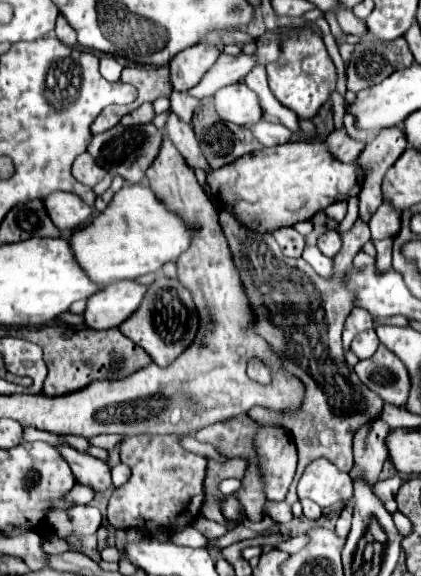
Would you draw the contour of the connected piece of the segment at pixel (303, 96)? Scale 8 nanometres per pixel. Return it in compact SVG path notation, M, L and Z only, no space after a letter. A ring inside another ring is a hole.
M302 31L298 35L294 33L282 33L284 39L284 51L278 59L278 63L268 65L268 85L274 93L274 97L288 109L292 109L300 119L312 119L320 107L330 99L330 93L336 85L336 67L322 43L322 39L310 31Z

